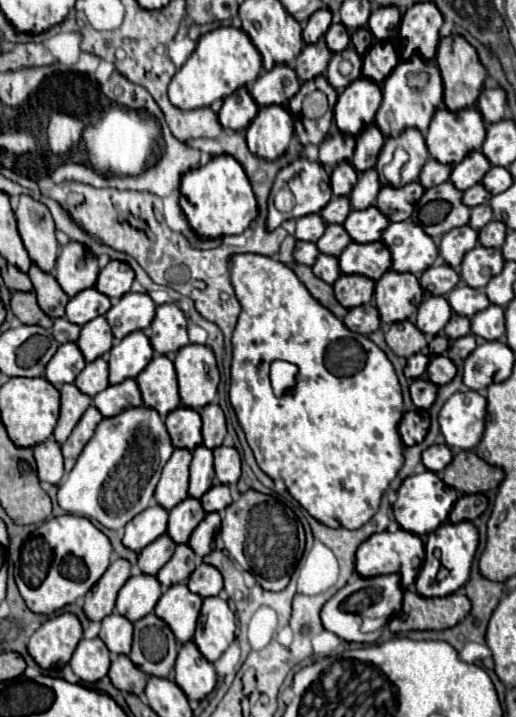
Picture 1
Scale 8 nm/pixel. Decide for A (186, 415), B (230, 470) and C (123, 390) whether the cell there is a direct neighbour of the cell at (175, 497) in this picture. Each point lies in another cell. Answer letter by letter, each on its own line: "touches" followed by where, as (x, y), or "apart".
A: touches (183, 448)
B: apart
C: apart

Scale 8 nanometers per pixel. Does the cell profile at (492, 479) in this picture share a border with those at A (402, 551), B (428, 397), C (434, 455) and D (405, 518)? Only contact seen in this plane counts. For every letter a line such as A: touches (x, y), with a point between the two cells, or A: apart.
A: apart
B: apart
C: touches (449, 462)
D: touches (449, 486)

